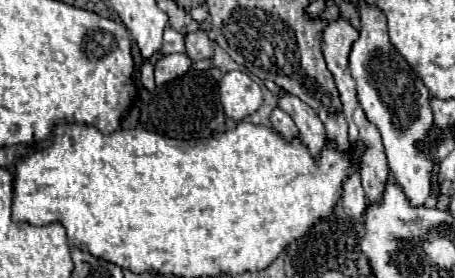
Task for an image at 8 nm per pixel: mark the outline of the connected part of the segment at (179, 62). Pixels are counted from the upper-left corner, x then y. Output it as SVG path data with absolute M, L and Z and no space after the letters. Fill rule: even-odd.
M185 53L165 55L155 63L155 83L163 85L167 81L173 81L175 77L181 77L189 71L191 59Z

